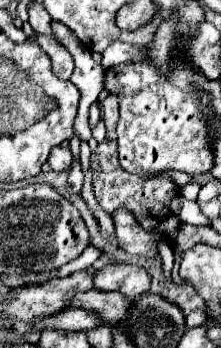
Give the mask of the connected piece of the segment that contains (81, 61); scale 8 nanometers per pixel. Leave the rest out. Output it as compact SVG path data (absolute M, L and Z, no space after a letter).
M51 21L51 31L53 31L53 37L61 45L65 45L67 51L75 59L75 71L73 71L73 75L69 79L81 91L81 101L79 101L79 113L77 113L77 121L75 121L75 131L77 131L79 139L89 141L91 139L89 107L97 101L99 93L103 91L103 73L105 73L105 69L91 59L91 51L73 35L73 31L69 31L69 27L65 27L63 23Z

